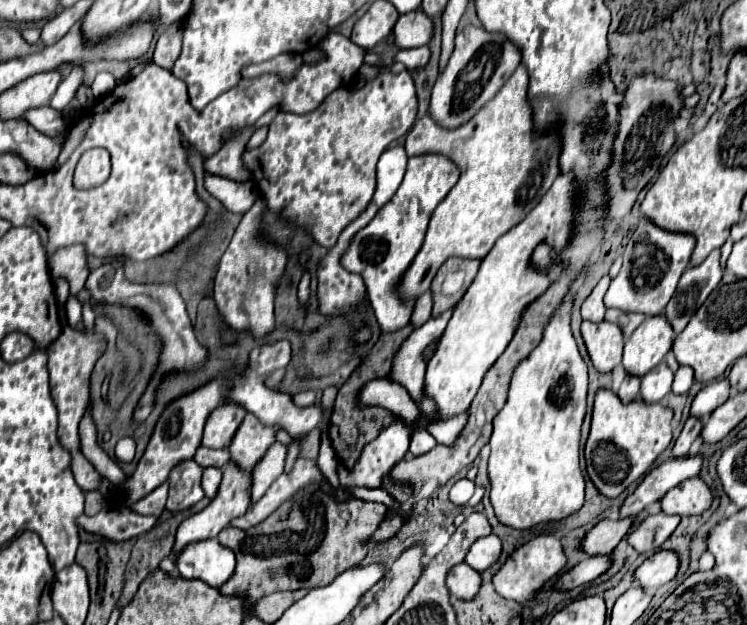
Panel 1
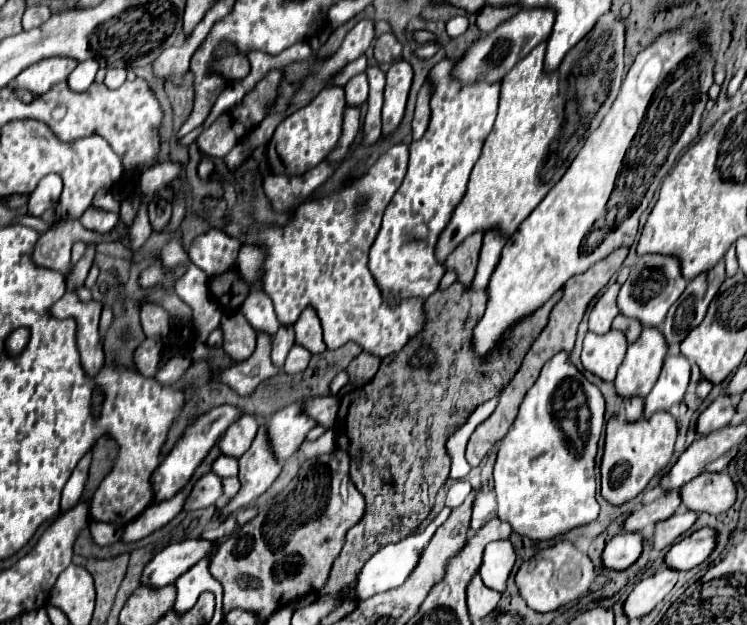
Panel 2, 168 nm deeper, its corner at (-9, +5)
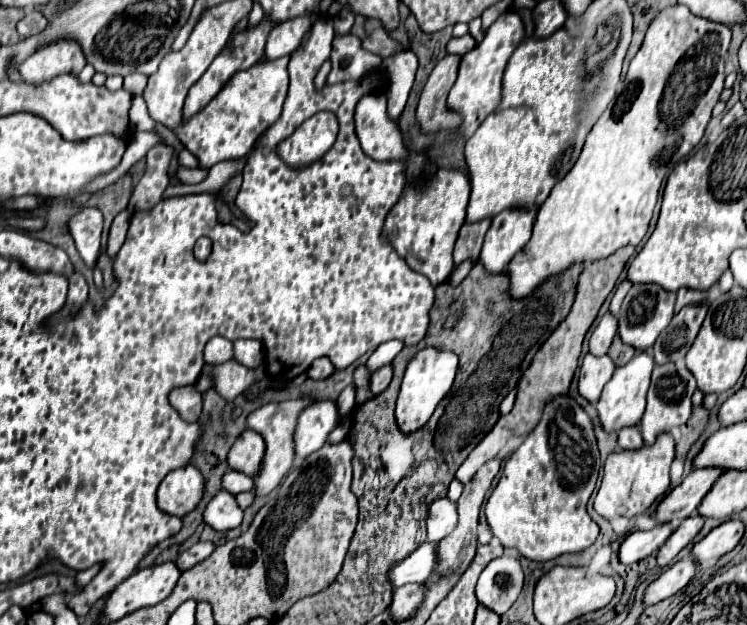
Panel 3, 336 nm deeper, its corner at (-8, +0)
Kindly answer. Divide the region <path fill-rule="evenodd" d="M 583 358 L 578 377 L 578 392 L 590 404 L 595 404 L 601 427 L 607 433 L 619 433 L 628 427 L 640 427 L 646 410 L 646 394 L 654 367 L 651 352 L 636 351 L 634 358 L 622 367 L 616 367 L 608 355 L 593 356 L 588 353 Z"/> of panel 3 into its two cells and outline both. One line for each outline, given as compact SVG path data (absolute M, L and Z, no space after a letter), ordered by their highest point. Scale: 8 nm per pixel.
M636 351L634 358L622 367L616 367L613 377L602 390L599 400L595 404L601 427L607 433L619 433L628 427L640 427L640 422L646 410L646 394L654 367L651 352Z
M588 353L583 358L578 377L578 392L590 404L596 404L602 390L615 372L615 363L608 355L593 356Z

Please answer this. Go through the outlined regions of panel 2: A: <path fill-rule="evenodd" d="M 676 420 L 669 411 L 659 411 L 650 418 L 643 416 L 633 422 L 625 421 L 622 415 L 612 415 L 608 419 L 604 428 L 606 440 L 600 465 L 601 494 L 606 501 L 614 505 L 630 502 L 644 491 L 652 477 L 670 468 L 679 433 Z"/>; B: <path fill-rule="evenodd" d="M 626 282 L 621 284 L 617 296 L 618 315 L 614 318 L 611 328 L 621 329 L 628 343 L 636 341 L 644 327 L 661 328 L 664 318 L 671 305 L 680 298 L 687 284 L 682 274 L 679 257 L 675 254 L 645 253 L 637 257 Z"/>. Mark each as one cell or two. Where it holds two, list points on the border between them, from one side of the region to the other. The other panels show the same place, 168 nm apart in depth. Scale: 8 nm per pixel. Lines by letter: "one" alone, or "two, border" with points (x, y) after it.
A: one
B: two, border (619, 312), (626, 316), (635, 317), (644, 326)

